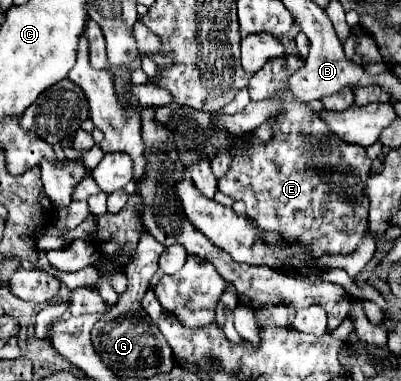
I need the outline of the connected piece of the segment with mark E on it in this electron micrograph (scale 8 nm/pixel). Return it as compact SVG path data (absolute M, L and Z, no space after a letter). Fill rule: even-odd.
M265 64L249 82L249 96L251 102L265 100L265 98L281 98L283 108L275 116L273 138L263 144L255 144L249 148L235 148L233 162L223 178L219 178L219 190L233 198L241 200L247 206L247 216L257 222L261 230L275 230L281 236L305 240L311 244L311 252L317 254L351 254L355 252L359 240L365 236L369 224L369 196L367 196L367 178L371 172L371 160L363 146L347 144L339 140L327 124L321 120L317 112L313 112L307 104L297 102L295 96L287 94L287 80L295 70L287 70L283 64ZM333 152L333 162L325 162L319 154Z

